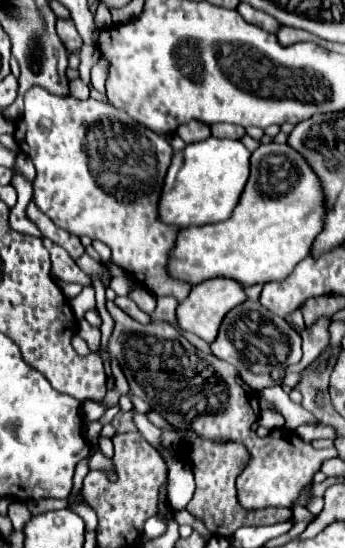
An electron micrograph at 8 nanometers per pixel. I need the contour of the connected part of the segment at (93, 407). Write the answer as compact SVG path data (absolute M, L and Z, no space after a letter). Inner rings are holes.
M87 400L87 402L81 404L81 412L83 412L83 418L85 418L87 422L101 420L101 416L107 412L107 408L109 408L109 406L99 404L99 402L95 402L95 400Z

